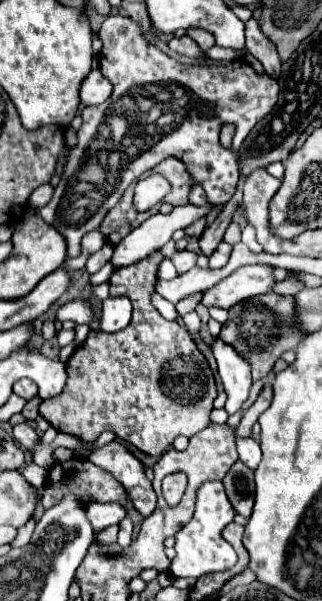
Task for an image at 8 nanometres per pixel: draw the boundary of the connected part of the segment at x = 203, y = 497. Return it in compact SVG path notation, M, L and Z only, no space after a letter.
M205 482L197 492L197 506L195 506L195 514L193 514L191 522L175 534L175 552L177 554L171 562L169 574L173 578L181 578L181 576L199 578L203 574L231 570L237 564L237 552L221 536L221 530L229 522L233 522L233 518L235 518L235 510L225 496L223 482Z

